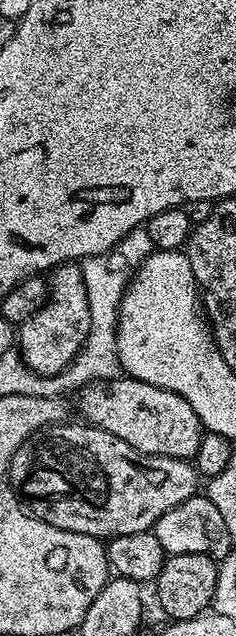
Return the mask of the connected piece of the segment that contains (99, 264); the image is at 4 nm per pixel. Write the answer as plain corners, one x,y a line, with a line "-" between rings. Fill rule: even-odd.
140,226
132,233
125,235
116,245
112,245
112,249
108,249
104,253
96,253
79,262
81,276
84,277
84,289
88,293
90,332
86,338
86,344
82,346
77,357
56,377
60,390
72,390
71,392
73,392
75,389
80,389
85,383
93,383
96,379
112,379
119,374
118,310
126,288
130,286
133,272
153,250
155,250
155,246
152,237
148,237
145,226
-
117,259
126,259
127,267
119,269
118,279
114,276
114,270
118,267

